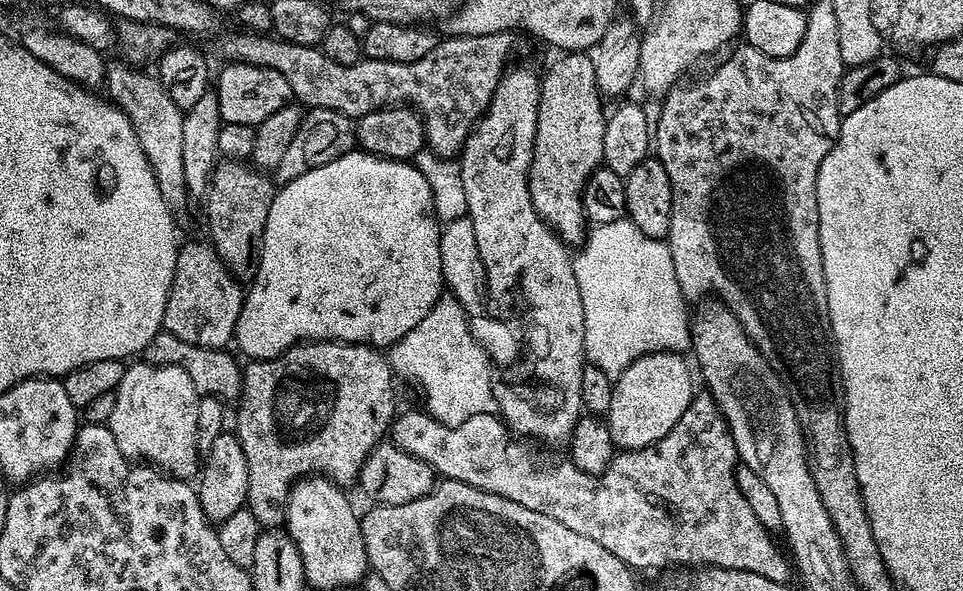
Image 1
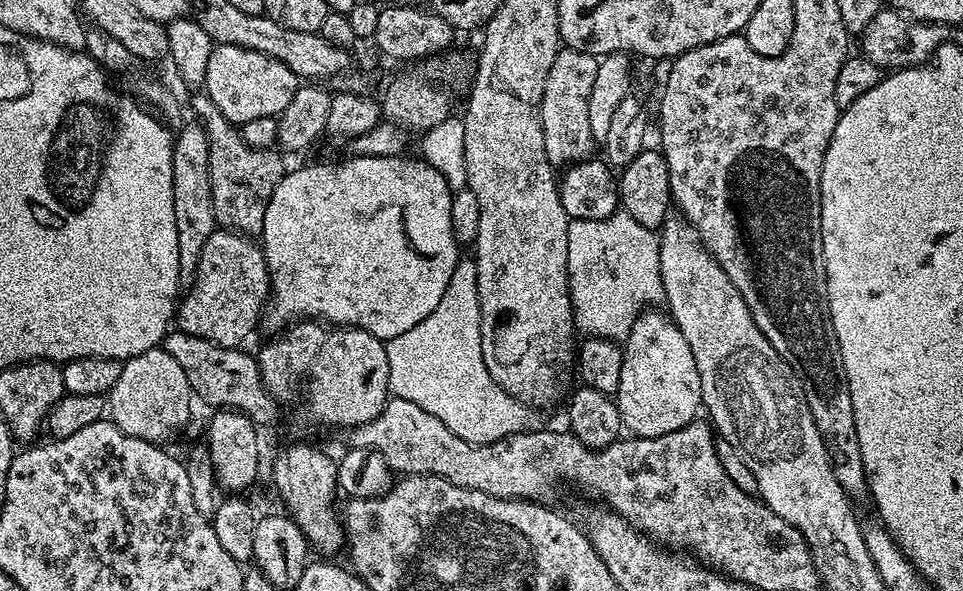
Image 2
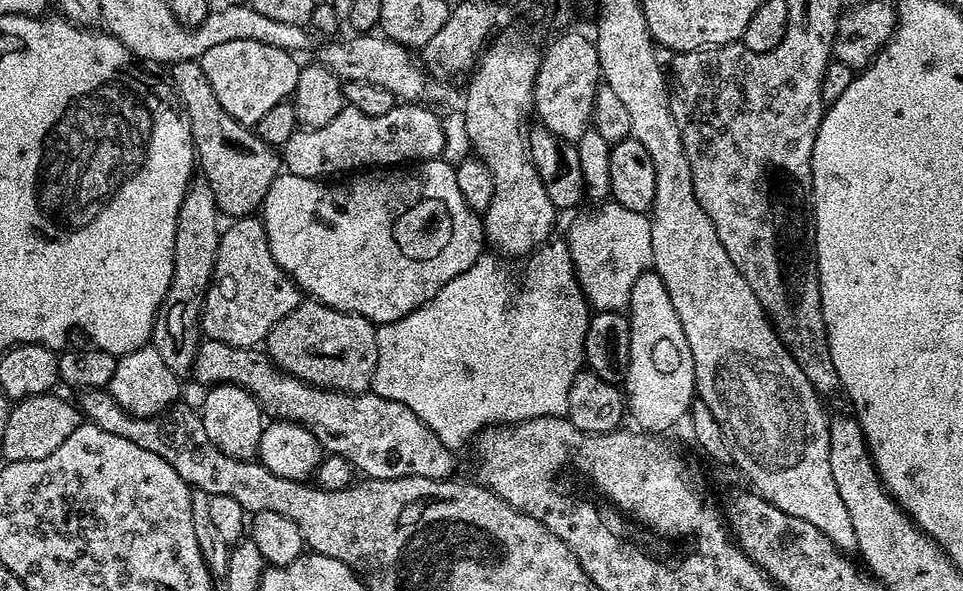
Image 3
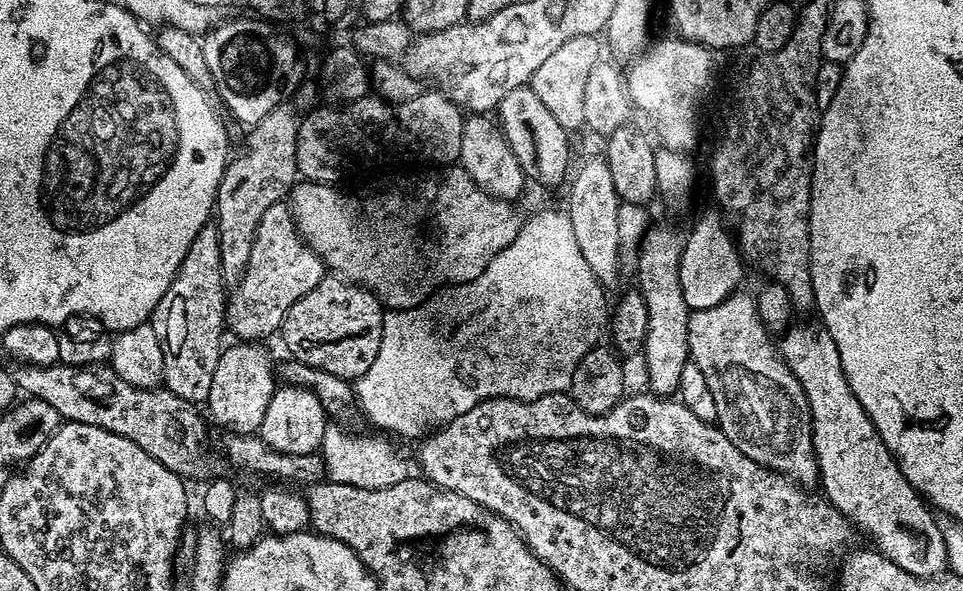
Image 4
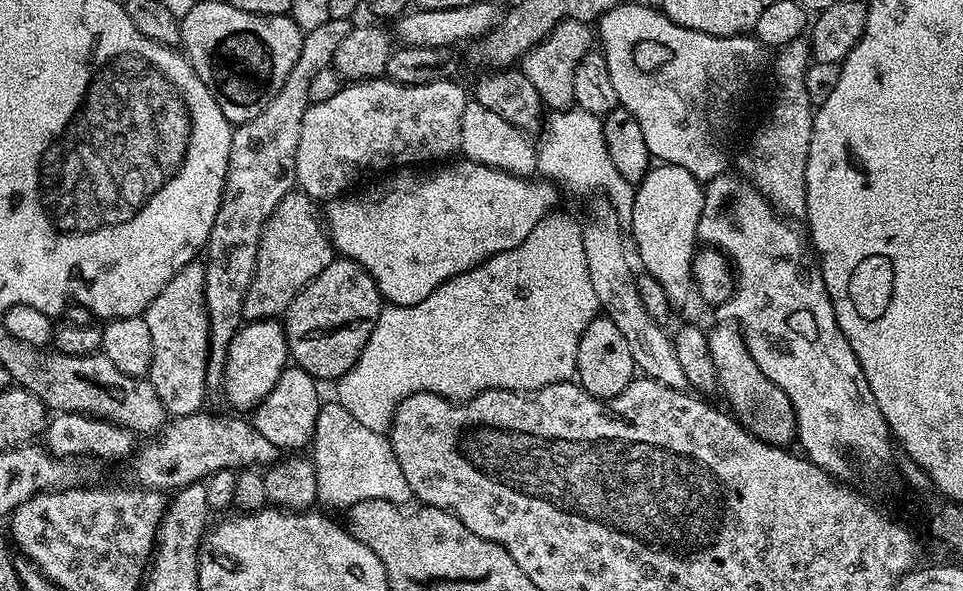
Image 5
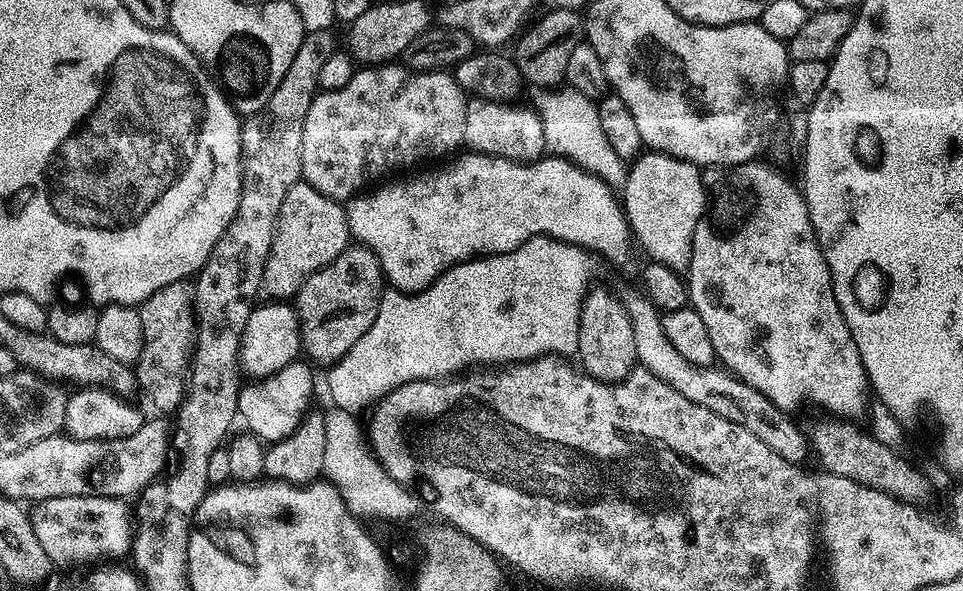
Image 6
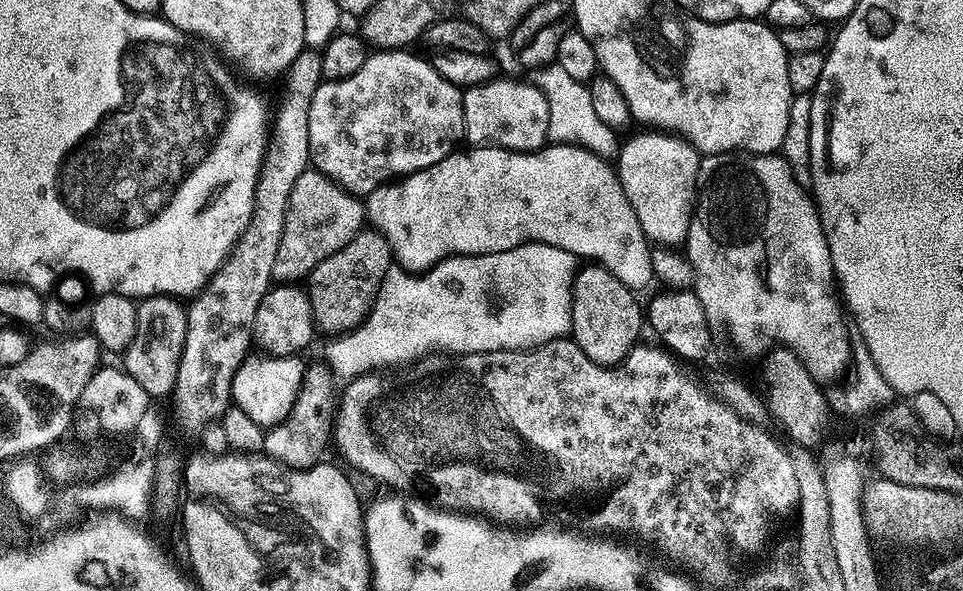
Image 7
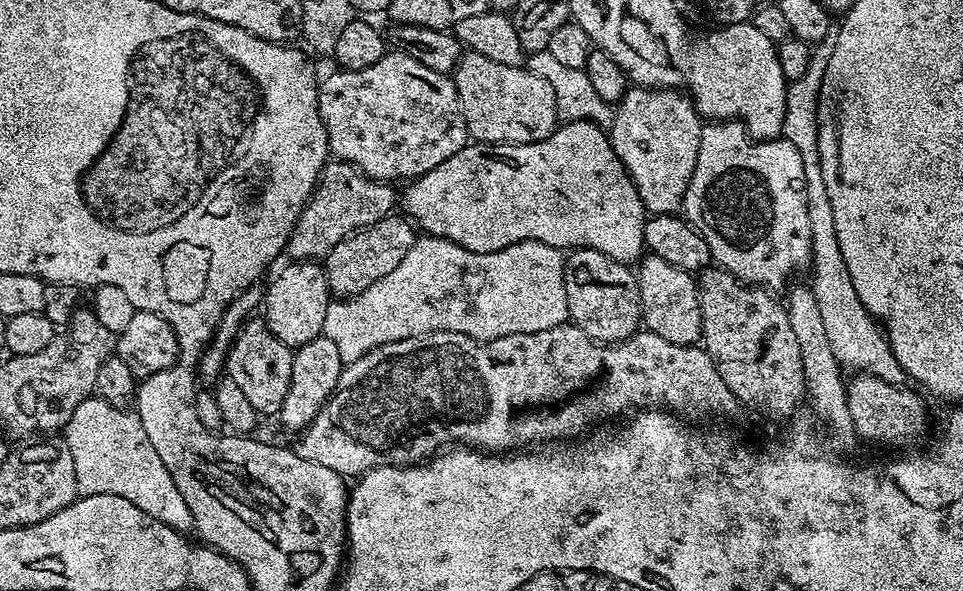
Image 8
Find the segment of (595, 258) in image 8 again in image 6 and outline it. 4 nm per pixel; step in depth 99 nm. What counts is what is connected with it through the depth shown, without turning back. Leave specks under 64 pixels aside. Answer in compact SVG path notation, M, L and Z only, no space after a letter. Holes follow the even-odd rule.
M589 287L584 296L578 322L578 364L595 380L614 384L626 379L638 361L634 350L634 326L624 309L624 303L614 291Z

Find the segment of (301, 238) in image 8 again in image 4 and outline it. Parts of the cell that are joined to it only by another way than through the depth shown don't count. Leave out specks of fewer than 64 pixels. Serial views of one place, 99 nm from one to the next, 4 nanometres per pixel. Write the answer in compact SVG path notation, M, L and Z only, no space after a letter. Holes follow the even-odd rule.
M281 202L270 206L266 214L256 226L254 240L250 246L250 256L244 267L244 273L240 275L238 283L231 289L226 300L226 328L229 333L233 332L235 339L240 342L264 342L267 336L272 336L284 327L284 319L288 312L318 282L322 282L326 275L326 266L312 248L309 248L296 231L296 224L292 221L292 211L287 203Z

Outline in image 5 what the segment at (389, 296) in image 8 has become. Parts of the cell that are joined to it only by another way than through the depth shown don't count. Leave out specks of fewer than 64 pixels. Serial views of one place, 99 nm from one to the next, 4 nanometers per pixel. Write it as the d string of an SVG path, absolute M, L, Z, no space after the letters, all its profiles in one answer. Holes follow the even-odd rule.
M560 210L553 211L530 230L528 236L523 237L515 248L500 252L497 256L491 256L484 264L471 268L468 272L458 274L450 278L438 290L434 290L422 302L417 304L401 304L399 306L384 306L380 309L380 317L362 350L362 354L356 360L356 365L349 372L335 381L335 399L346 410L350 410L355 418L369 430L387 433L392 427L392 418L400 402L407 396L413 396L416 392L433 392L444 396L453 402L471 400L479 392L485 392L491 388L501 388L511 392L537 392L547 384L562 384L571 381L576 375L576 363L578 362L578 342L586 330L586 326L601 311L598 302L598 294L594 294L594 282L590 282L590 270L586 266L586 250L581 225L575 224L568 216L563 216Z

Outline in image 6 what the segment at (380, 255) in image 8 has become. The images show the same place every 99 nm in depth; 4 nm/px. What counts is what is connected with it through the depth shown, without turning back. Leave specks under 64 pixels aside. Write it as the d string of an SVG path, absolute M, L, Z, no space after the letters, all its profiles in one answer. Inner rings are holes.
M359 242L349 243L348 248L334 258L334 262L310 274L294 297L294 307L300 319L303 355L323 366L331 366L342 359L350 346L354 346L354 342L358 342L358 338L374 326L380 297L385 291L384 271L376 255Z

